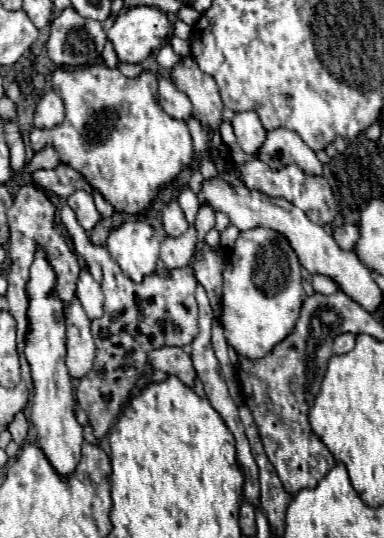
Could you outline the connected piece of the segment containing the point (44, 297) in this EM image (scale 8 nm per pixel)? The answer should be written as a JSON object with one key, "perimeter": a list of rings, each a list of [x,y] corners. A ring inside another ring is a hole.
{"perimeter":[[[42,250],[36,252],[36,260],[30,268],[28,282],[28,336],[26,336],[26,358],[32,368],[34,398],[32,398],[32,426],[38,434],[38,446],[46,454],[48,462],[60,476],[70,476],[80,464],[80,450],[84,444],[82,426],[74,416],[74,396],[70,376],[64,364],[66,358],[66,328],[64,328],[64,304],[54,296],[54,270],[48,264]]]}

